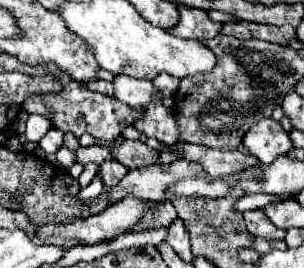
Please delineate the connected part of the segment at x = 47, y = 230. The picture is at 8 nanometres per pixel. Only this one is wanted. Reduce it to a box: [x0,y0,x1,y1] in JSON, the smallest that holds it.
[38,197,148,245]

